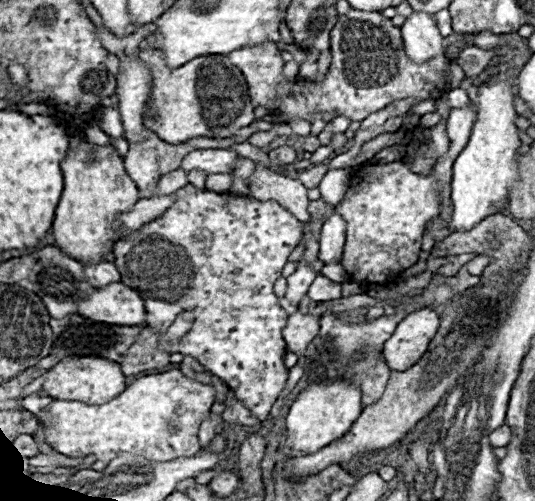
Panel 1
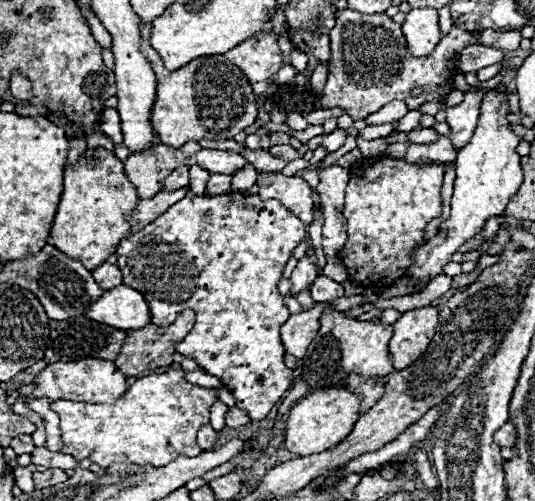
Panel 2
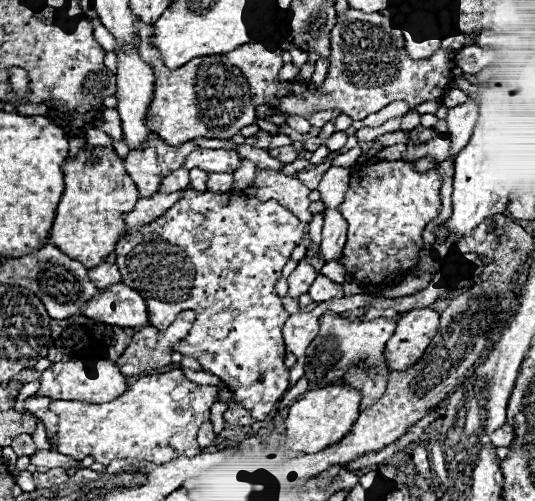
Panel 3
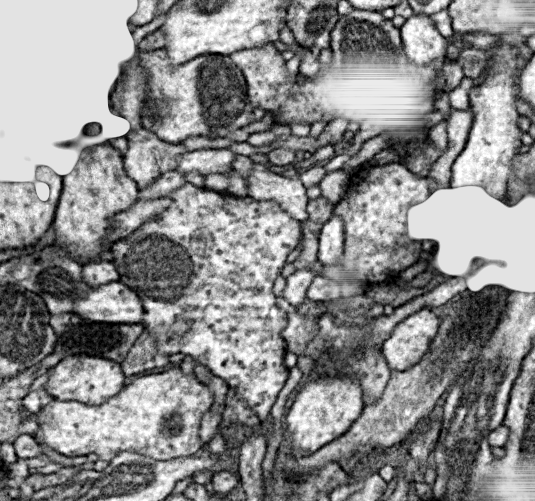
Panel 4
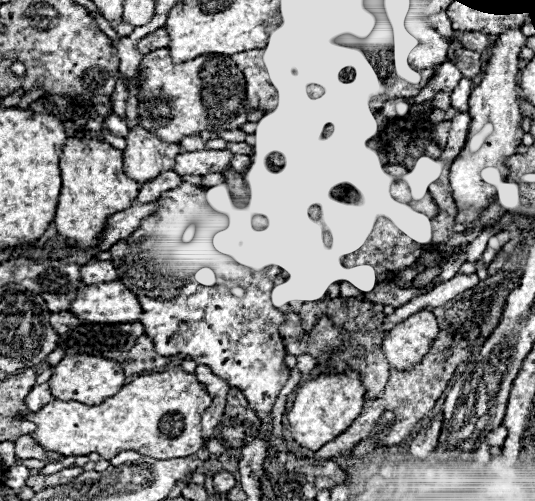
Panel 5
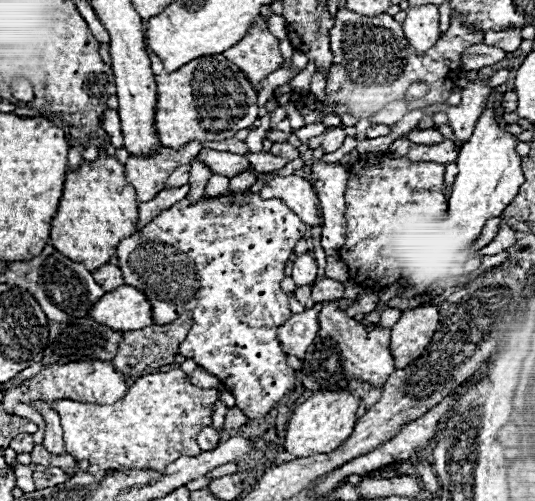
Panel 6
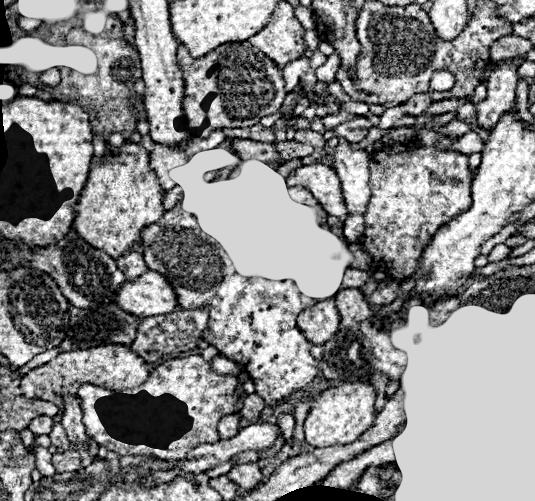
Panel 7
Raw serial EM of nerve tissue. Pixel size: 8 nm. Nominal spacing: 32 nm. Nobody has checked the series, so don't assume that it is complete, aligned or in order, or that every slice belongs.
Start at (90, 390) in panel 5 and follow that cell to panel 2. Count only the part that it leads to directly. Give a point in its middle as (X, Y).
(97, 381)

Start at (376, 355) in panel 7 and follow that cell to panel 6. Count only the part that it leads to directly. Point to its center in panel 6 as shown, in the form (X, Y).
(346, 349)

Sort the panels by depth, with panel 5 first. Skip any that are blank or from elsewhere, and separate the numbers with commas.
5, 4, 1, 3, 2, 6, 7

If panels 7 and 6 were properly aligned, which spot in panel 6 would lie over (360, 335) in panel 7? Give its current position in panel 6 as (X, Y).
(339, 346)

